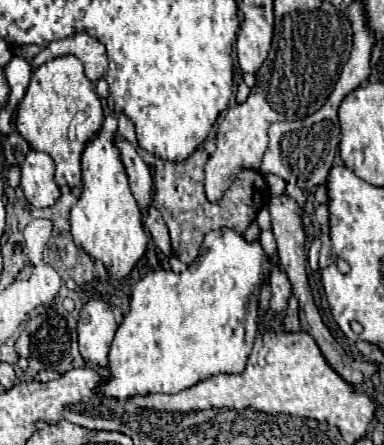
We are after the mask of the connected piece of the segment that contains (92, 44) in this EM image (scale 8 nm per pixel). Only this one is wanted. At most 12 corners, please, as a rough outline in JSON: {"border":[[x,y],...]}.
{"border":[[88,33],[52,41],[30,65],[76,55],[86,77],[98,81],[108,67],[104,45]]}

